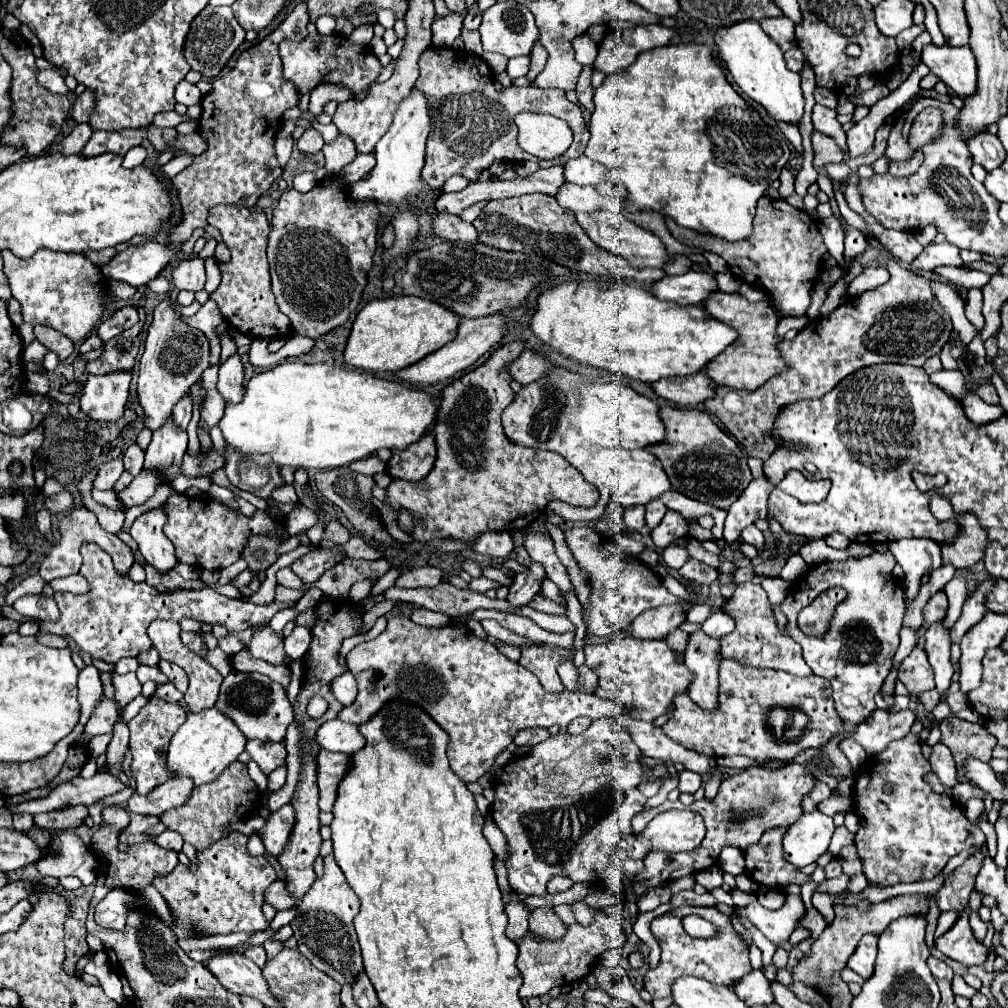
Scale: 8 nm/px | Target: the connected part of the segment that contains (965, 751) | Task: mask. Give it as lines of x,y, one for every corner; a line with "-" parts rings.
949,716
941,722
939,728
941,744
945,744
951,750
959,774
963,774
961,768
967,758
977,758
983,762
991,760
991,750
997,744
997,740
981,724

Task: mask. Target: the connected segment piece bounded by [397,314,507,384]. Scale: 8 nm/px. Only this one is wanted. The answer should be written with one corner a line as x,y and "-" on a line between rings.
491,314
491,316
483,316
483,318
473,318
473,320
463,318
461,324
459,324
459,332
457,332
455,342
449,342
441,350
425,356
417,364
401,370
397,374
397,378
401,382
409,382
409,384
433,384
433,382
447,380
453,374
457,374
457,372
469,368
471,364
475,364
485,352
489,352
495,344
499,344
505,336
505,324
507,324
507,318
501,316
501,314

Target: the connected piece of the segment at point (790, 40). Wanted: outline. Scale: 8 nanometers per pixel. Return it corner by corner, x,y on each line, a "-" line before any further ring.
787,16
761,20
761,28
775,44
779,44
783,52
795,46
795,24

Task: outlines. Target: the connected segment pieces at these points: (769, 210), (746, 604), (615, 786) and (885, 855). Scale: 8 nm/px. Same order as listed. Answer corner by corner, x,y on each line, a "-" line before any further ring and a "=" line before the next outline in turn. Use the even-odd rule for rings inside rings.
763,196
757,204
753,234
747,240
739,240
739,242
729,242
711,234
685,230
679,224
675,224
675,220
669,216
665,216
665,224
673,234
673,238
677,238
681,244
691,248
701,248
721,256
729,264
735,278
745,280
755,288
763,288
763,292
775,300
777,310
783,316
807,314
811,302
809,294
823,266
823,256
827,254
817,224
807,212
789,206
785,200
769,200
767,196
=
745,582
737,586
733,598
729,598
723,610
735,620
735,630
720,640
721,655
725,659
739,660
741,664
753,664
757,668
777,668
795,676
811,676
811,668
801,656
801,648
795,640
781,634
769,598
759,584
=
595,720
585,732
571,736
571,734
557,734
551,736
547,742
535,744
531,752
523,758
515,758
503,766
501,776
495,778
495,800
489,808
495,824
505,834
509,858
505,860
507,876
513,892
521,894
535,894
543,896
547,894
545,884
551,876
573,876
577,882
595,884
597,878
605,880
603,868
619,860
625,868
623,884
627,886
627,900
637,902
637,898
645,892
639,886
633,886
631,890
631,878
635,872
643,868
643,860
649,852
689,852
695,850
703,838
705,838
705,824
703,818
689,810
671,810
665,814
659,814
657,820
651,820
651,824
635,834
631,828
631,818
645,808
645,796
637,790
637,784
645,776
661,776
665,774
665,766
655,766
651,772
645,770
645,766
639,762
641,752
635,748
631,736
615,724
615,720
-
619,846
615,854
611,854
611,848
=
909,734
903,740
891,742
883,752
869,756
855,776
853,804
859,816
859,830
855,834
857,856
863,864
863,872
873,886
893,886
899,882
917,882
924,874
932,874
932,879
945,868
949,858
967,850
971,846
981,846
985,842
985,834
971,824
963,808
953,802
951,796
935,794
923,780
923,772
929,772
929,764
921,754
919,738

